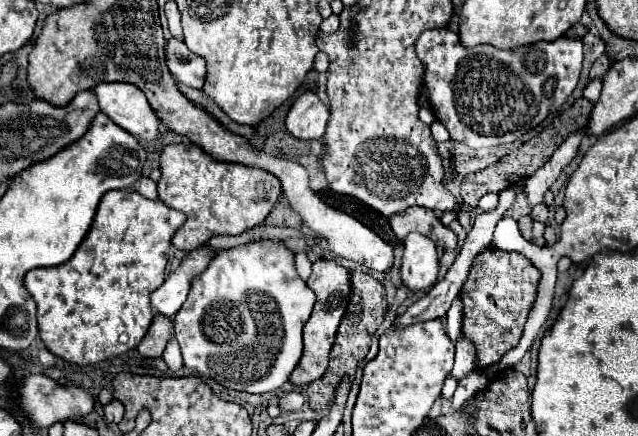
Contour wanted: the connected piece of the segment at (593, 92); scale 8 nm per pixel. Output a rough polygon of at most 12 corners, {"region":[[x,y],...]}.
{"region":[[596,77],[586,85],[584,97],[596,103],[602,91],[602,79]]}

